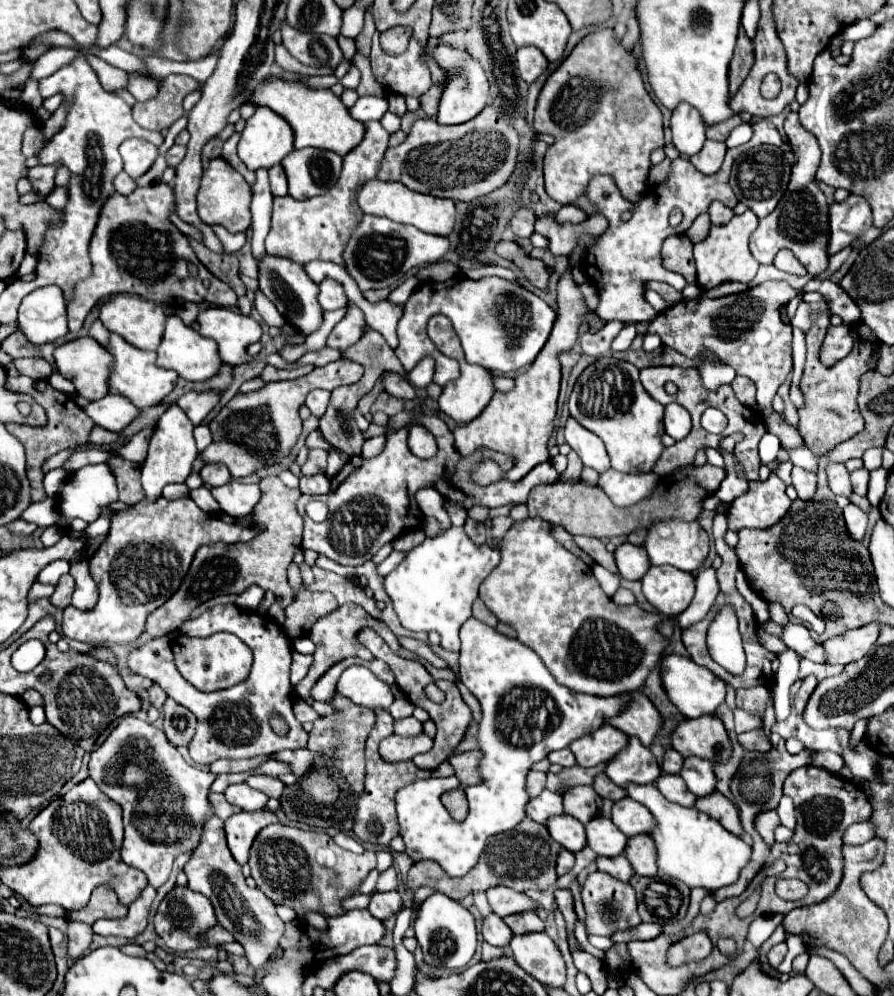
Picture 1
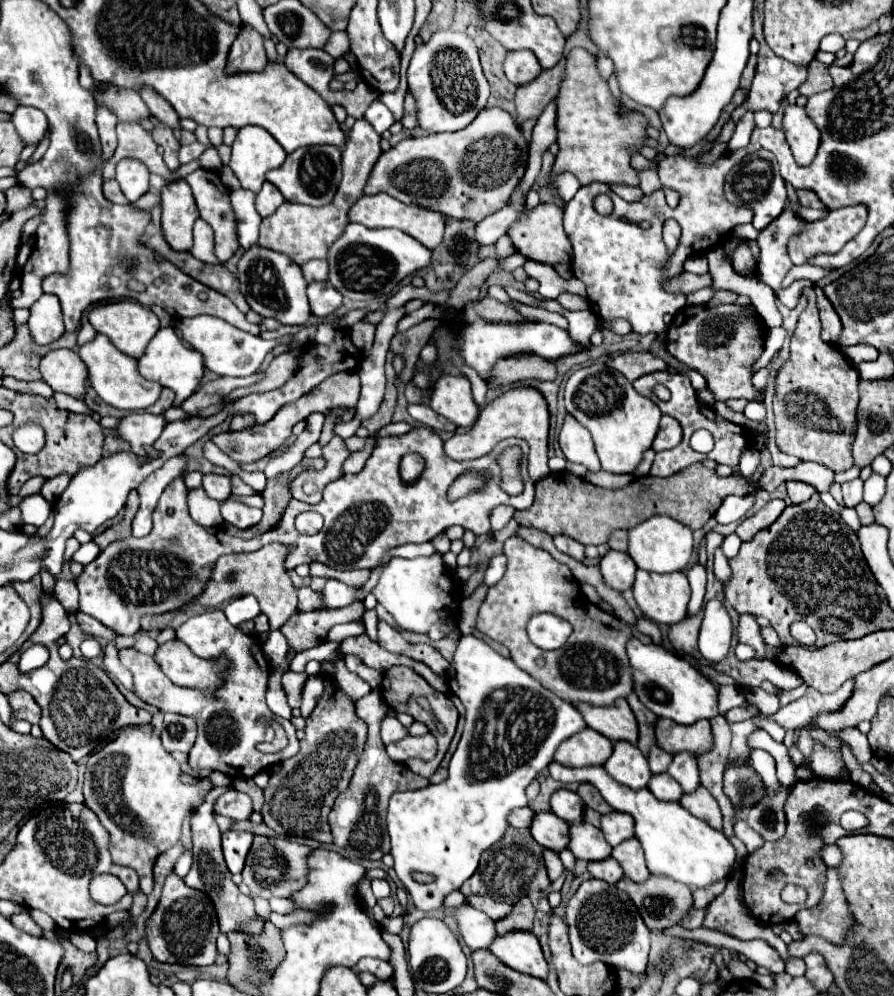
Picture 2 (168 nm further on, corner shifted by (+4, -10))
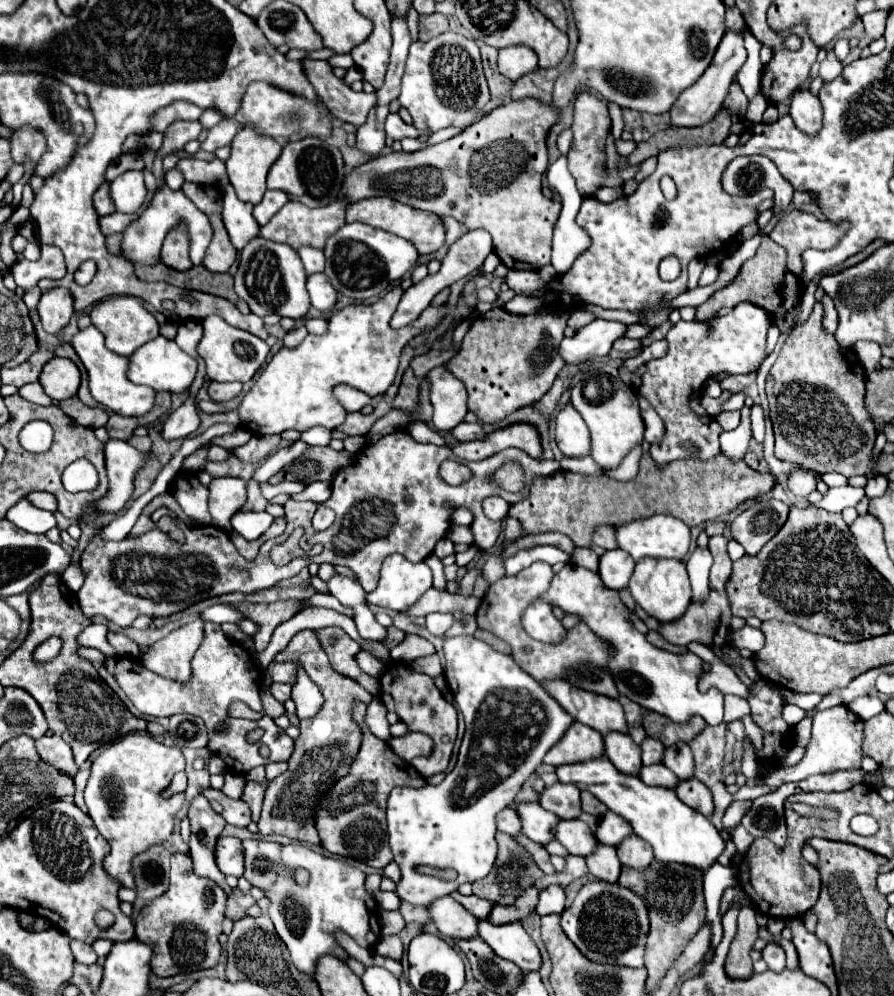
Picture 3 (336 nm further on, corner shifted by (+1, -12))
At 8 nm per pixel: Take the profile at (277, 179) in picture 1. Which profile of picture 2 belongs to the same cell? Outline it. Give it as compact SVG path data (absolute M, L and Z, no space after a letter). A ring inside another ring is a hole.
M264 182L262 190L256 196L256 210L262 218L266 218L272 215L282 202L284 202L284 196L280 194L280 190L276 190L276 186L272 186L270 182Z

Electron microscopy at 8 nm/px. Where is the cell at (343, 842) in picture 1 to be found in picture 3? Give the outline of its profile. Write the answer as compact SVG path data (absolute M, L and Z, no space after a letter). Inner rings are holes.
M283 846L281 860L289 868L305 868L310 874L309 884L305 888L297 886L289 876L279 876L275 886L267 892L271 906L267 914L271 916L277 936L285 942L291 962L295 968L307 976L315 976L315 964L321 956L335 956L347 962L351 956L339 948L335 932L349 934L359 946L371 948L381 938L379 928L379 906L365 892L365 872L355 866L349 866L341 860L317 854L305 846Z

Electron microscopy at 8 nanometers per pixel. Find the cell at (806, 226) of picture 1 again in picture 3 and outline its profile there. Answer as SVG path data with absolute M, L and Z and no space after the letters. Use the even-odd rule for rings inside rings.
M797 90L791 98L791 110L789 116L793 118L795 126L801 132L807 132L809 136L815 136L815 132L819 132L821 128L821 104L817 100L817 96L813 96L809 90Z

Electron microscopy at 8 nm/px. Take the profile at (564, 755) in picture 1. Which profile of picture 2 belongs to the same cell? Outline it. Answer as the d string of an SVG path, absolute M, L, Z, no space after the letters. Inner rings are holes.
M552 762L548 768L550 768L550 776L564 784L588 782L588 784L596 786L598 792L602 794L602 798L616 812L626 812L636 820L636 838L640 840L640 844L644 848L646 864L652 874L662 874L662 876L674 878L678 882L684 882L690 888L710 886L730 874L732 864L736 860L734 846L728 842L728 838L720 830L714 830L704 820L692 816L678 802L658 800L648 788L632 790L628 786L620 786L620 782L614 782L602 766L568 768L558 762Z

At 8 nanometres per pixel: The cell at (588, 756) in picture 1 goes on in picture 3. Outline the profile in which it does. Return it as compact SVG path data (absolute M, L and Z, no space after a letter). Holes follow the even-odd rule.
M573 722L573 726L565 732L565 736L547 752L545 764L561 766L573 762L587 762L601 758L603 752L603 736L585 724Z

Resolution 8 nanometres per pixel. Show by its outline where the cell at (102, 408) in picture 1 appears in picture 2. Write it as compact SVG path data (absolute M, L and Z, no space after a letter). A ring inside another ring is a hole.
M130 414L130 416L122 418L116 432L132 444L132 450L138 452L144 446L152 446L160 438L166 424L168 424L168 420L162 414L160 416Z

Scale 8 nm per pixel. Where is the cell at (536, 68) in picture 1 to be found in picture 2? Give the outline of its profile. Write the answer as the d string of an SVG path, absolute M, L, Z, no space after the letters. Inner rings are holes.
M518 50L518 52L508 52L506 54L506 60L504 60L504 74L506 78L516 84L516 86L522 86L522 84L528 84L532 82L538 74L542 72L538 60L534 58L532 52L528 50Z

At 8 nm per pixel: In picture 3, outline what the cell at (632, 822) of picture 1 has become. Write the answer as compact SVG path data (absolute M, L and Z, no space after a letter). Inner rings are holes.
M607 812L601 816L599 820L599 828L595 830L595 836L599 838L601 844L607 846L617 846L621 844L629 834L633 832L633 828L627 824L627 820L623 820L619 814L615 812Z

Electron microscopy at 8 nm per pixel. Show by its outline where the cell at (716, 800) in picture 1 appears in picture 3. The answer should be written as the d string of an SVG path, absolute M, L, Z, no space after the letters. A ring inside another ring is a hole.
M689 778L685 782L679 782L675 792L683 804L701 812L705 818L711 818L711 812L713 812L711 792L707 792L707 788L703 784L699 784L699 780Z

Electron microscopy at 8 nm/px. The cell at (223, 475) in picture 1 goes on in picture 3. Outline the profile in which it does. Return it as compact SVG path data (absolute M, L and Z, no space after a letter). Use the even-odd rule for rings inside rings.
M213 478L209 484L209 512L217 528L231 532L231 516L241 510L247 500L245 480L241 478Z

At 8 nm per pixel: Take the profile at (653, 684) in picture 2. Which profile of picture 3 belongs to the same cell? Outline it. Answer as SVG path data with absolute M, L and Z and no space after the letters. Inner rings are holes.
M569 562L563 570L559 570L553 576L551 588L531 604L531 608L541 608L537 610L539 614L535 616L535 624L531 624L531 608L527 608L527 612L521 618L525 632L531 636L533 630L533 638L539 642L551 640L551 632L561 630L561 622L551 614L553 606L559 606L565 614L585 616L589 628L603 642L611 644L611 648L615 650L615 658L611 660L611 674L615 676L615 684L623 696L631 698L633 702L647 710L667 716L673 722L687 722L693 716L701 716L711 726L723 722L723 694L717 688L709 688L707 692L697 690L703 660L691 652L673 654L649 644L645 636L631 626L627 618L627 608L619 600L619 594L615 590L605 588L597 574Z

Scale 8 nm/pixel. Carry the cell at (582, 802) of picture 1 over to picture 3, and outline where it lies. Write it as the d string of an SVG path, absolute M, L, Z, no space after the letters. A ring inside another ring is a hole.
M557 782L551 788L545 788L541 792L539 804L563 820L579 818L579 814L583 812L581 800L579 800L579 788L575 788L573 784Z

